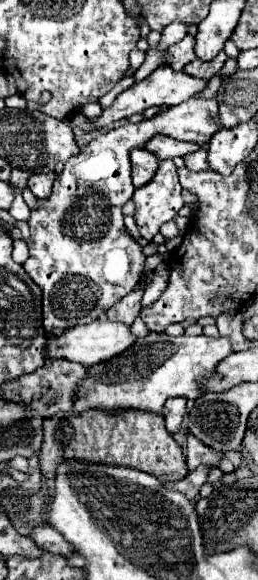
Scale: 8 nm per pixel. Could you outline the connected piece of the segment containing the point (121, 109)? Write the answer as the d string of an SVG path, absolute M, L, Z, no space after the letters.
M161 66L161 68L157 68L153 74L149 74L145 80L135 82L129 90L121 92L121 94L115 98L113 106L103 108L101 116L91 118L91 122L93 122L95 130L99 130L99 128L105 128L105 126L109 126L109 124L117 122L117 120L129 118L129 116L133 116L133 114L141 114L141 112L145 112L145 110L151 108L151 106L177 106L177 104L185 102L187 98L199 94L205 86L207 86L205 80L187 76L187 74L183 74L183 72L173 72L169 66Z

